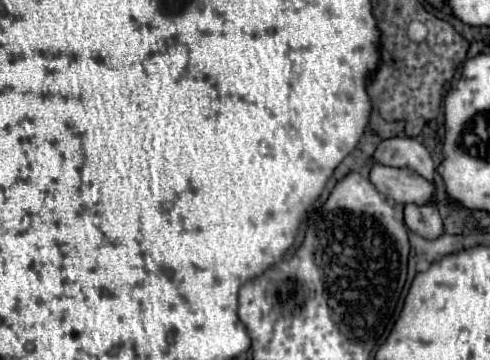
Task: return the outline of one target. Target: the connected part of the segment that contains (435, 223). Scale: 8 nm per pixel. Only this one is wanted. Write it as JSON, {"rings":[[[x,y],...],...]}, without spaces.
{"rings":[[[437,203],[423,205],[423,207],[407,205],[405,207],[405,223],[413,233],[417,233],[429,241],[443,235],[443,223],[441,223]]]}

